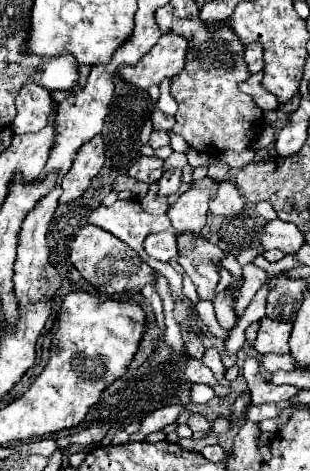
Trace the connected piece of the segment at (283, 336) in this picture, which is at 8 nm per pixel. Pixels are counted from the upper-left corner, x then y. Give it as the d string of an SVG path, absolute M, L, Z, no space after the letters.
M264 317L260 321L260 329L254 341L254 349L264 355L264 353L276 353L284 355L288 353L288 337L292 331L292 323L282 323L282 321L272 321Z

